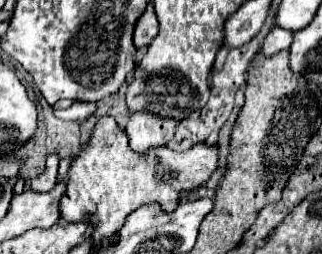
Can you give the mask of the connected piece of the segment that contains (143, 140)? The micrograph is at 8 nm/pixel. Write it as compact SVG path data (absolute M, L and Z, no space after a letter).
M146 112L132 114L130 122L126 126L126 136L128 136L130 148L136 154L148 154L150 148L166 146L174 138L176 124L178 122L174 122L174 120L156 118Z

